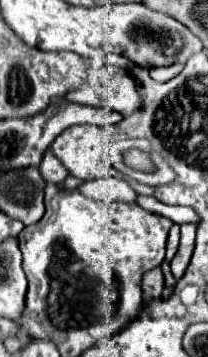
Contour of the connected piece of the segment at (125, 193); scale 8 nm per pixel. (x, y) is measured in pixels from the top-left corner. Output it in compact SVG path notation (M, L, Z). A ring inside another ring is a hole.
M101 177L95 181L85 181L79 191L91 199L99 201L135 201L135 191L127 185L125 179Z

